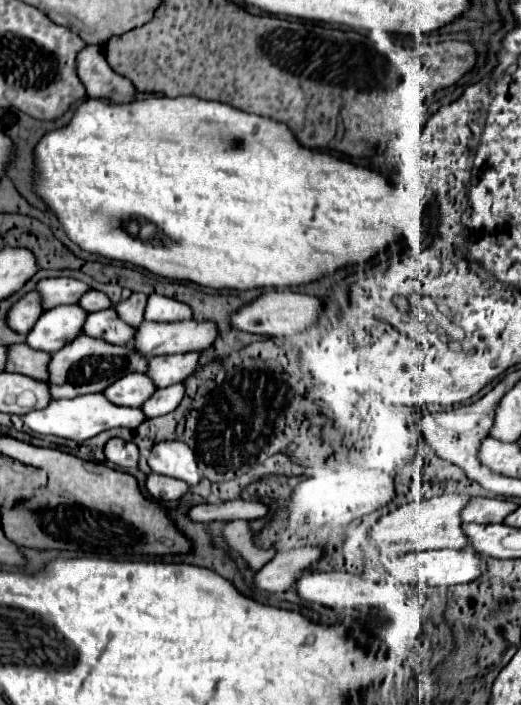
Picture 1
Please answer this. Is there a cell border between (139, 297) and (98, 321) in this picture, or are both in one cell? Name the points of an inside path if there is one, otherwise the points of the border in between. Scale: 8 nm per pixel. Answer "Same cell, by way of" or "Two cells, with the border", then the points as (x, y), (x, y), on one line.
Two cells, with the border (114, 308), (117, 311), (117, 314), (119, 314), (119, 316), (122, 318), (122, 321), (127, 322), (127, 324), (130, 324), (131, 326), (138, 327)

